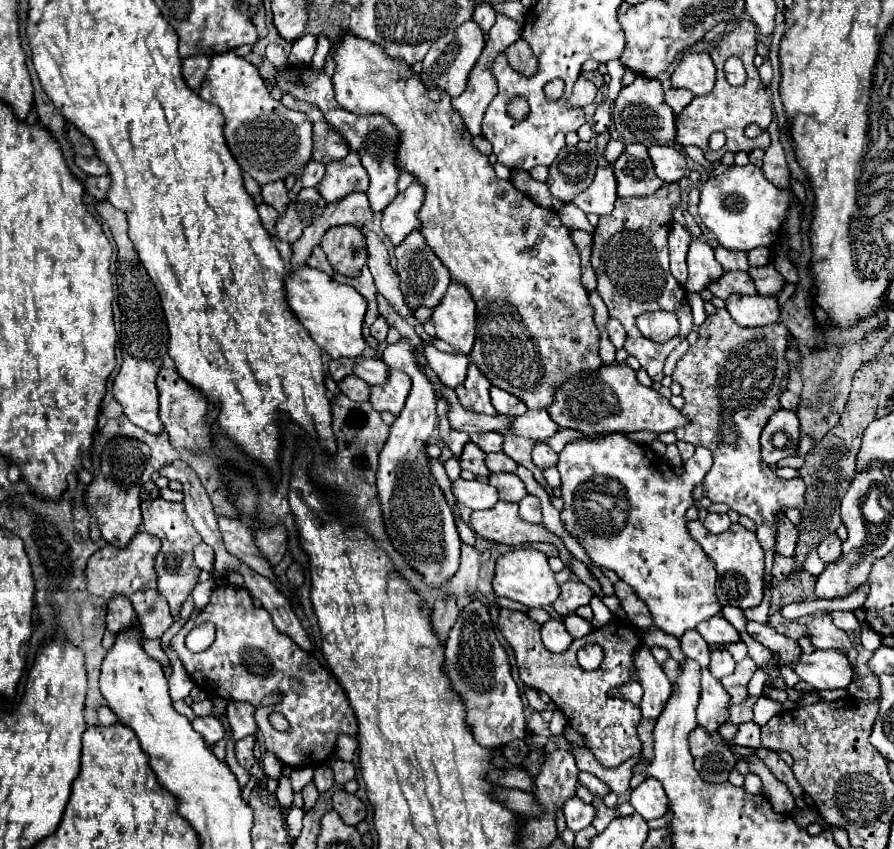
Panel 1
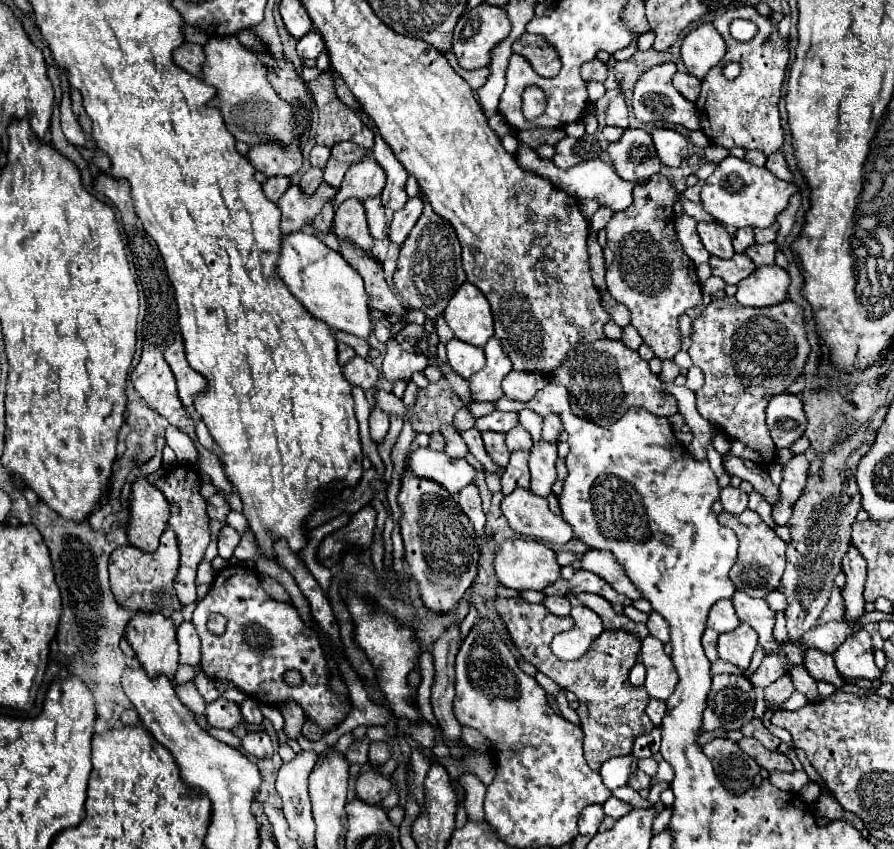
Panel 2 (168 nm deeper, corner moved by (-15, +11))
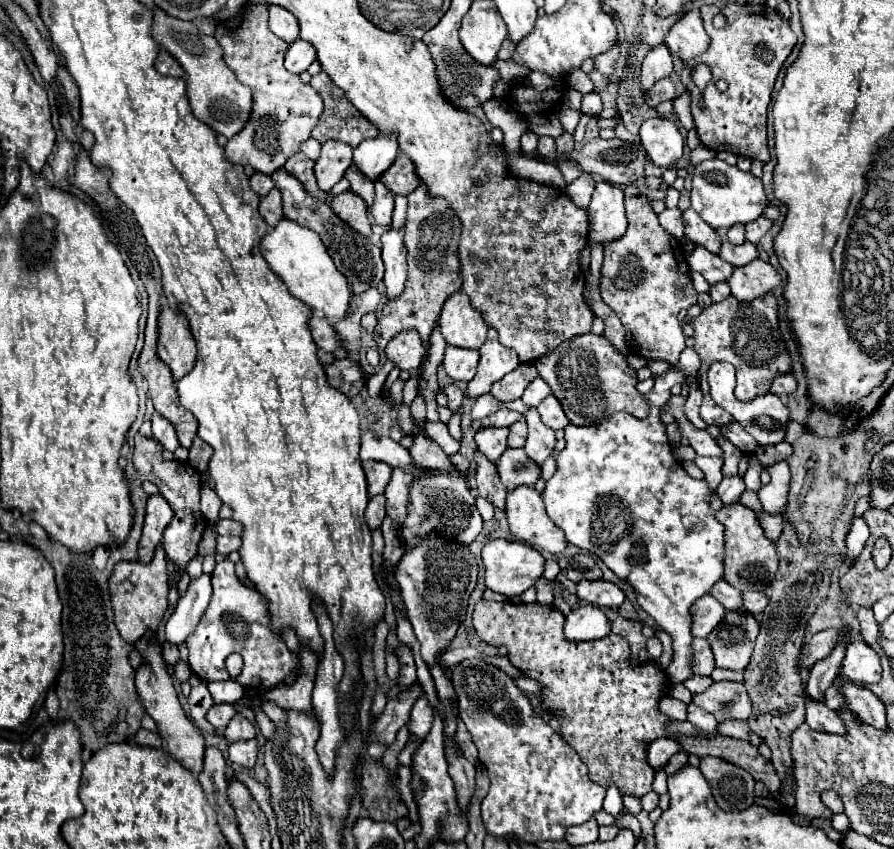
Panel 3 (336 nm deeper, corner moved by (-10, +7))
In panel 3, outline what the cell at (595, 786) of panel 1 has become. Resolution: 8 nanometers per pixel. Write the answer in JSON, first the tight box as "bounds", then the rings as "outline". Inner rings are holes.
{"bounds":[604,784,624,816],"outline":[[[612,784],[608,790],[606,790],[606,798],[604,798],[604,810],[612,816],[618,816],[622,810],[624,810],[624,804],[622,804],[622,796],[618,792],[618,788]]]}

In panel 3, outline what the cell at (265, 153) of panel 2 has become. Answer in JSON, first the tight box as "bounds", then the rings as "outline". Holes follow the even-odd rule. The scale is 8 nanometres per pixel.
{"bounds":[216,2,322,174],"outline":[[[246,2],[240,10],[242,14],[236,14],[234,18],[220,22],[216,26],[216,40],[224,52],[224,62],[234,70],[234,74],[238,76],[238,80],[246,86],[250,86],[252,90],[252,112],[250,118],[246,122],[246,128],[242,128],[234,138],[228,140],[228,144],[224,146],[226,156],[230,162],[234,164],[250,164],[256,172],[264,172],[264,174],[272,174],[274,170],[282,168],[284,162],[294,156],[300,150],[300,144],[304,140],[310,138],[310,132],[314,128],[314,124],[318,122],[318,116],[322,114],[322,98],[320,94],[310,86],[304,84],[300,80],[300,76],[290,74],[284,68],[284,54],[288,50],[288,44],[284,40],[280,40],[276,34],[270,32],[268,28],[268,4],[264,2]]]}

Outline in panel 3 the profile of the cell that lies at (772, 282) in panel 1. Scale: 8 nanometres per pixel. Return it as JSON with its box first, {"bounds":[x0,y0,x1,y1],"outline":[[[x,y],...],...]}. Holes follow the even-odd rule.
{"bounds":[718,242,758,266],"outline":[[[724,242],[722,248],[720,248],[720,252],[718,252],[718,256],[724,262],[732,264],[732,266],[746,266],[752,260],[758,258],[758,250],[756,250],[756,244],[750,244],[750,242],[744,242],[740,246],[734,246],[730,242]]]}

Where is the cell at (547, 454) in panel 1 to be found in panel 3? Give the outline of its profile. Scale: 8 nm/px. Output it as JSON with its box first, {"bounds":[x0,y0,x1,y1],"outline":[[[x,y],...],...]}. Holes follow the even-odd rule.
{"bounds":[538,394,570,430],"outline":[[[554,394],[546,396],[540,404],[538,404],[538,412],[542,416],[542,422],[546,426],[550,426],[552,430],[558,430],[558,428],[566,428],[570,422],[566,420],[566,414],[562,412],[562,406],[558,404],[558,400],[554,398]]]}

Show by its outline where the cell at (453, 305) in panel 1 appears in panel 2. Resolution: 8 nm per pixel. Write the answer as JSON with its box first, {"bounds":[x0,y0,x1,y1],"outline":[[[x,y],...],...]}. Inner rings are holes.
{"bounds":[445,282,493,346],"outline":[[[465,282],[445,308],[445,320],[455,338],[483,346],[493,336],[493,314],[487,298],[471,282]]]}

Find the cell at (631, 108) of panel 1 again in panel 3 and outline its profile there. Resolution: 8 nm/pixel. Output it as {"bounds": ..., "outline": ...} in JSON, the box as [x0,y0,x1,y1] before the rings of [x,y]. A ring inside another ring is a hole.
{"bounds":[640,44,672,92],"outline":[[[666,44],[654,46],[642,62],[642,72],[640,72],[642,90],[648,92],[654,86],[654,82],[658,82],[664,76],[670,76],[670,72],[672,72],[672,54],[668,46]]]}

